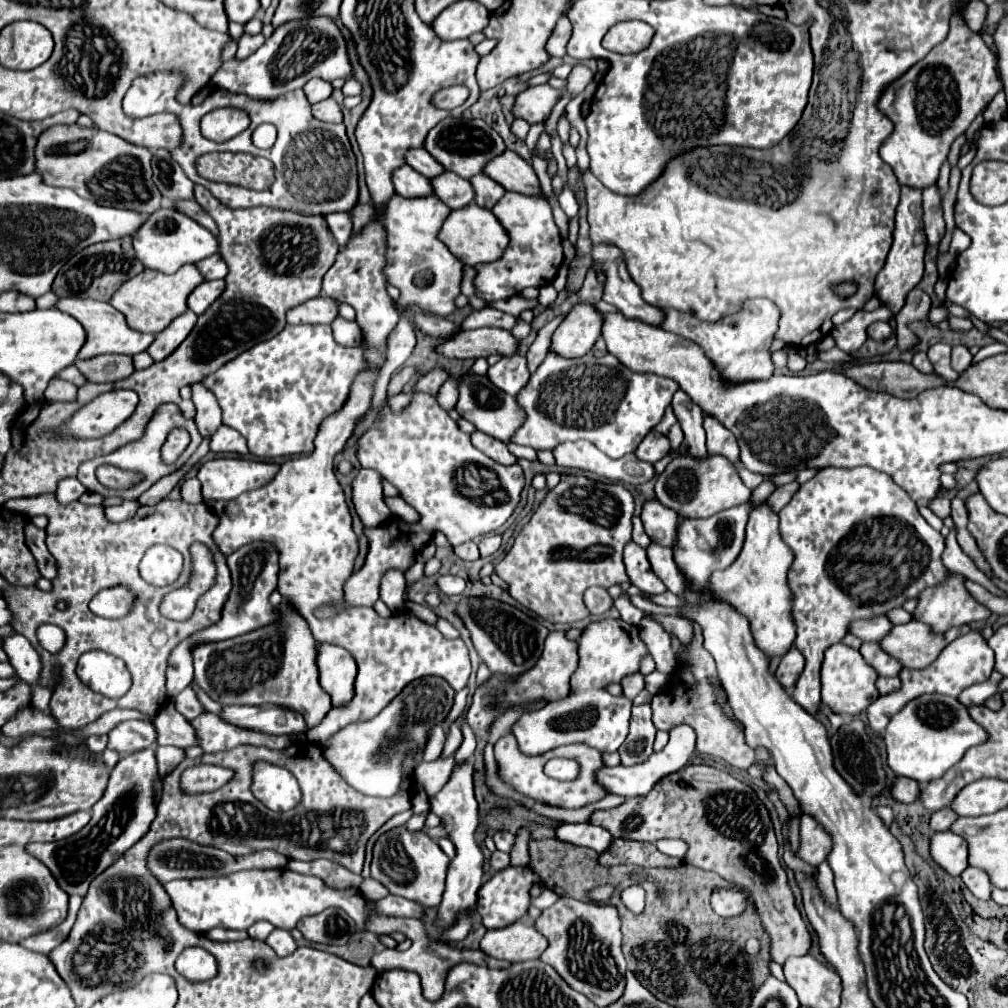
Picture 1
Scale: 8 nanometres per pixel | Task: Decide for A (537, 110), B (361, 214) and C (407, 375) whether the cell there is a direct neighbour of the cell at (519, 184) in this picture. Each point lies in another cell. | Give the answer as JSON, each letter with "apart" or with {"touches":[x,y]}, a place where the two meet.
{"A":"apart","B":"apart","C":"apart"}

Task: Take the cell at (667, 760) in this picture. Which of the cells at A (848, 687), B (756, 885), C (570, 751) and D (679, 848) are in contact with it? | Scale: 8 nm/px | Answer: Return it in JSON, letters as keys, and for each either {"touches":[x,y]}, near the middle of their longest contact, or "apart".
{"A":"apart","B":{"touches":[656,783]},"C":{"touches":[596,780]},"D":"apart"}

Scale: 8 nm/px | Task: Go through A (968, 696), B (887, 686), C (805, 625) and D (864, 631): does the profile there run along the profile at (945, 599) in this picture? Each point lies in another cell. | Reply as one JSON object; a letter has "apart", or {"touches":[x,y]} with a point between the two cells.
{"A":"apart","B":"apart","C":{"touches":[932,586]},"D":"apart"}

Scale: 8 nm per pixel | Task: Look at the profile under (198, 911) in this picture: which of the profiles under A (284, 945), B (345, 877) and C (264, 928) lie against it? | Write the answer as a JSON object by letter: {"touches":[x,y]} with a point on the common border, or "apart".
{"A":{"touches":[283,928]},"B":{"touches":[321,878]},"C":{"touches":[260,920]}}

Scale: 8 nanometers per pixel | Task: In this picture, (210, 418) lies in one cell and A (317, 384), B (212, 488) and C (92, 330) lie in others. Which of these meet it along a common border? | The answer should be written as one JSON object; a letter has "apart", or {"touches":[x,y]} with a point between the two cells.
{"A":{"touches":[215,398]},"B":"apart","C":"apart"}

